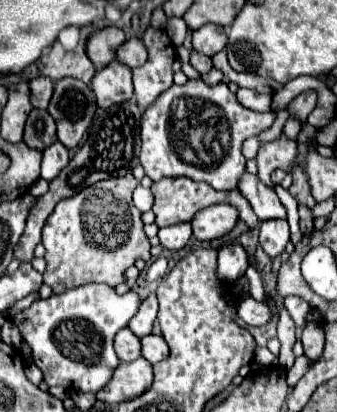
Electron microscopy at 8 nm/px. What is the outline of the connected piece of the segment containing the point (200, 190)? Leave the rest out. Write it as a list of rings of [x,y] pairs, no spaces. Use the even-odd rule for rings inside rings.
[[[164,178],[160,182],[154,182],[152,184],[152,194],[154,194],[154,206],[152,206],[152,212],[156,214],[156,224],[162,228],[162,226],[170,226],[170,224],[176,224],[176,222],[190,222],[192,216],[206,208],[206,206],[212,206],[212,204],[220,204],[220,202],[228,202],[232,204],[234,208],[238,208],[240,212],[240,220],[244,220],[248,224],[250,230],[254,230],[258,226],[258,218],[252,210],[252,206],[248,204],[248,200],[238,192],[238,190],[232,190],[232,192],[218,192],[218,190],[212,190],[212,186],[204,184],[204,182],[192,182],[190,178]]]

